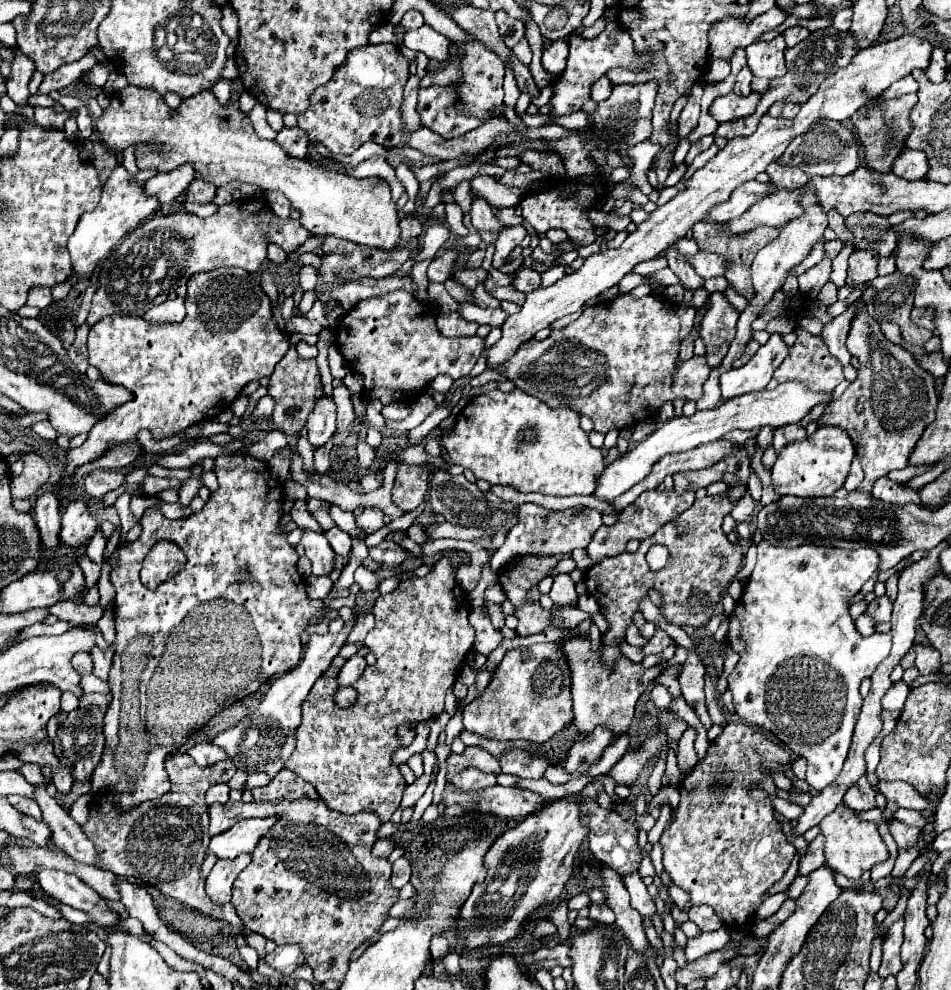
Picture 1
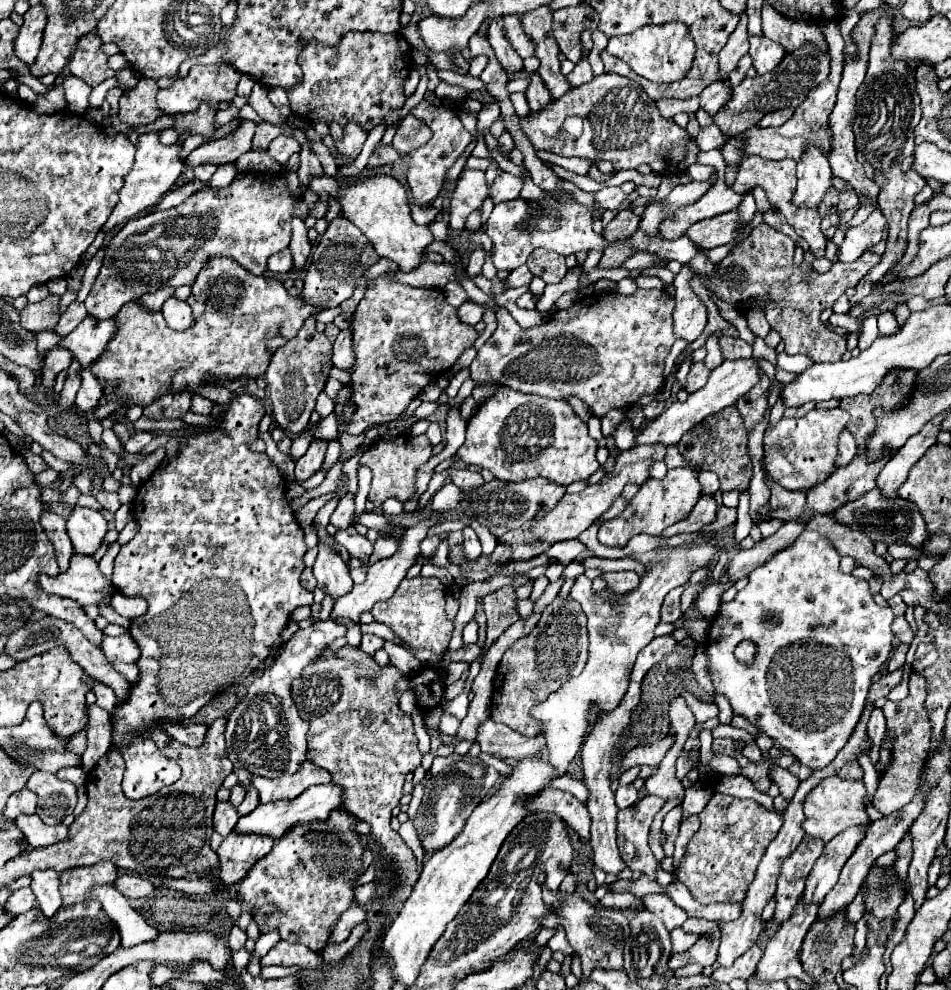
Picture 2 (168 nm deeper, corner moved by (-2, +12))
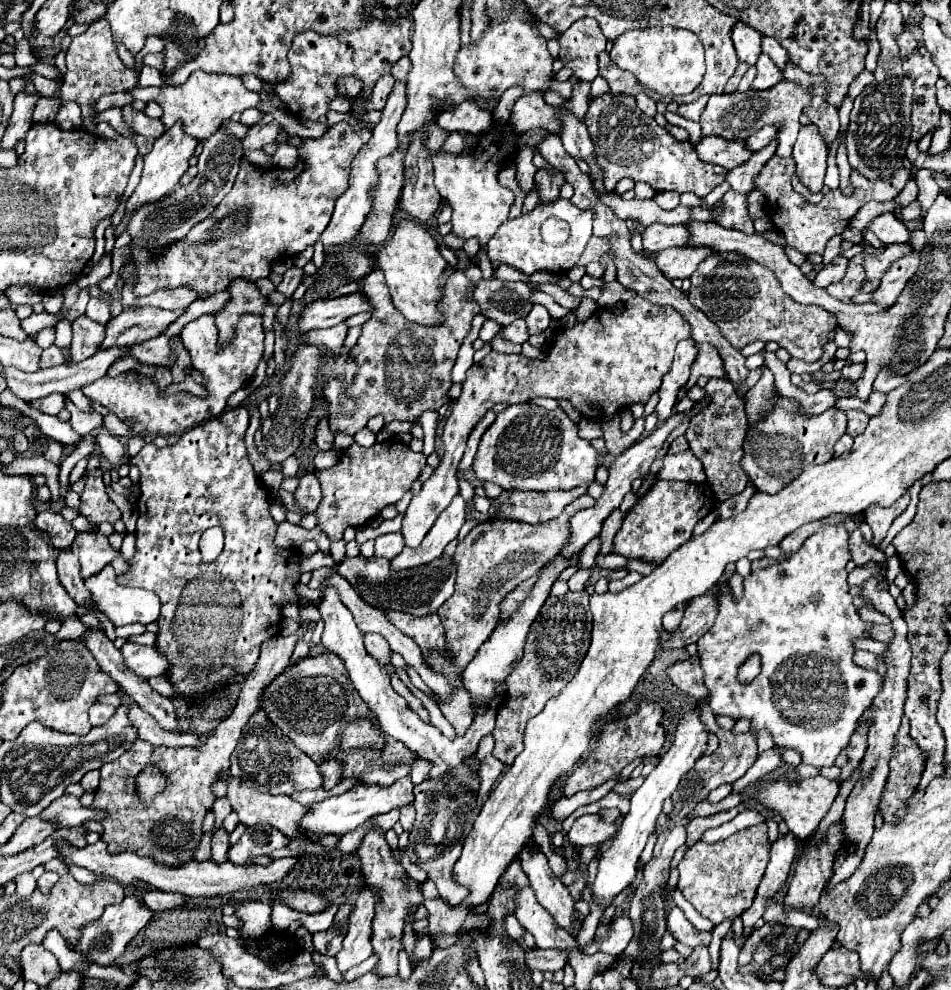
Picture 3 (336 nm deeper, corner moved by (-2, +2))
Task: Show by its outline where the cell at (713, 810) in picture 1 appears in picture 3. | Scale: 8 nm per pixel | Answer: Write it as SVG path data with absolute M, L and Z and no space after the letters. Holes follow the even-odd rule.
M762 822L744 828L716 844L696 842L692 848L688 848L684 860L678 866L678 890L704 918L720 924L726 918L740 916L748 906L752 906L756 888L764 876L770 858L770 844L766 832L768 828Z

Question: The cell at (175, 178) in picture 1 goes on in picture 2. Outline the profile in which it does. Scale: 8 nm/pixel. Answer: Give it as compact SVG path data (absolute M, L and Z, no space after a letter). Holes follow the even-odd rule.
M242 120L242 124L236 128L236 138L232 138L232 142L224 142L224 140L214 142L212 140L212 142L198 146L196 150L192 150L192 154L188 158L184 158L184 162L182 162L184 172L194 170L196 166L206 164L206 162L212 162L212 164L234 162L238 156L242 156L250 150L254 126L256 124L252 120Z

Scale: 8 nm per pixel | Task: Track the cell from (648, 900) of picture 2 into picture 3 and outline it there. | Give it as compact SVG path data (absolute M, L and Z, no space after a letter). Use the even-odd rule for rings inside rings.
M672 908L668 914L668 932L682 944L696 948L696 946L708 946L710 944L710 932L698 932L684 916L680 908Z

